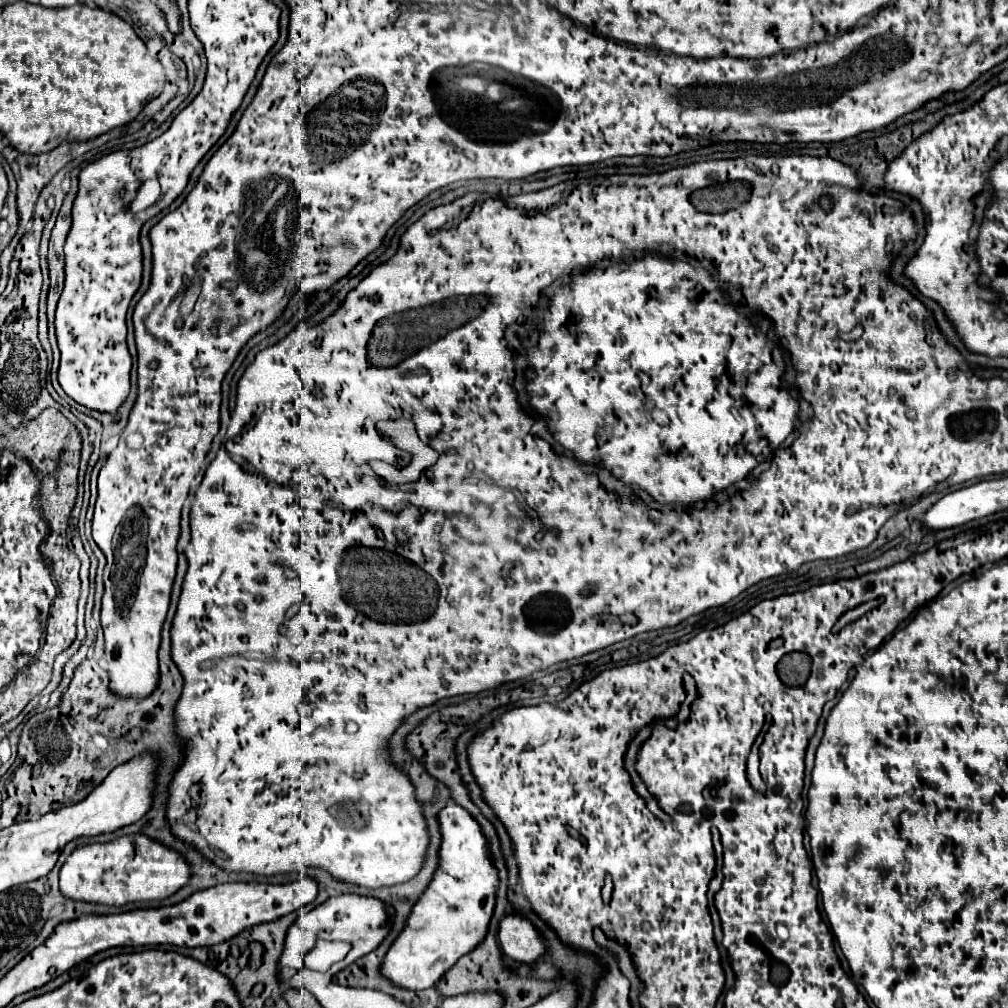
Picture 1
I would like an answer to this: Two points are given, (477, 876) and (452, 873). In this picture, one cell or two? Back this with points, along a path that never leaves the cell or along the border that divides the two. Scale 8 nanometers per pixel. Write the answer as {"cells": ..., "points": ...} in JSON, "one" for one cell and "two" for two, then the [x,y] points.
{"cells":"one","points":[[465,869]]}

